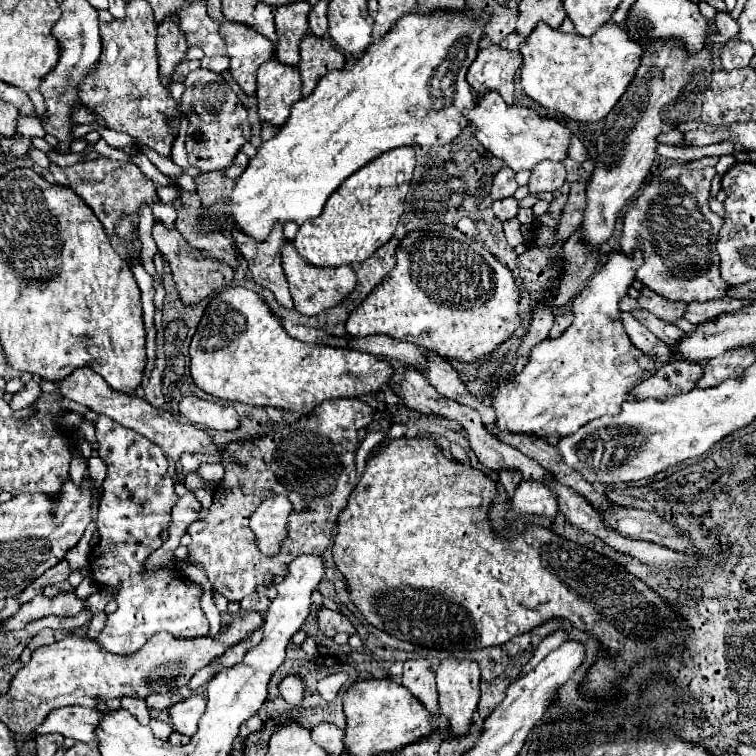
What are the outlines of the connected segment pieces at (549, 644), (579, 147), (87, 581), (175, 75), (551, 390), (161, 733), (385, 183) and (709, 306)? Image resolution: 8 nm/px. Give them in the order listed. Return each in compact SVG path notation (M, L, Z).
M557 631L557 633L549 635L549 637L545 637L545 639L543 639L543 643L541 643L541 647L539 647L539 649L537 649L537 653L533 655L533 659L527 663L527 667L523 667L523 671L521 671L521 675L519 675L519 677L523 677L525 673L529 673L533 667L537 667L537 663L539 663L539 661L549 653L549 651L557 649L563 641L565 641L565 633L563 633L563 631Z
M573 137L571 139L571 147L569 147L569 157L575 161L575 163L579 163L579 165L583 165L585 161L593 161L591 157L589 157L589 153L587 153L587 149L585 149L585 145L577 139L577 137Z
M85 577L75 589L75 593L81 599L85 599L96 591L98 591L98 586L91 577Z
M183 59L183 61L175 67L175 71L171 73L171 81L183 81L183 79L187 77L187 73L189 73L189 71L193 71L193 69L199 69L199 61Z
M611 251L607 257L607 263L601 267L597 275L593 275L587 283L587 287L575 297L573 301L573 323L571 327L557 339L545 339L543 343L535 345L529 357L529 363L519 375L505 373L499 377L499 389L491 393L493 407L497 413L497 425L499 429L515 431L515 433L531 433L537 437L549 437L549 435L571 435L585 423L601 417L601 415L615 415L621 411L623 401L633 401L631 395L633 387L641 381L649 379L657 367L651 357L641 353L631 339L627 337L621 317L619 317L619 299L623 299L633 281L637 269L643 265L641 251L633 251L633 257L623 255L619 251Z
M151 717L149 726L151 727L155 736L160 739L167 740L173 732L173 727L169 722L162 721L159 718Z
M413 147L387 151L379 159L373 159L367 167L361 167L355 175L343 181L343 187L339 187L335 195L331 195L325 203L323 215L319 215L319 219L311 219L311 223L307 223L311 227L303 225L303 231L309 231L311 235L295 237L297 253L315 267L341 267L371 257L395 233L399 217L403 215L413 167Z
M733 297L717 299L713 303L689 303L685 319L689 319L695 325L699 325L699 323L707 323L707 321L717 319L723 313L737 311L737 309L747 307L747 305L751 305L749 299L733 299Z

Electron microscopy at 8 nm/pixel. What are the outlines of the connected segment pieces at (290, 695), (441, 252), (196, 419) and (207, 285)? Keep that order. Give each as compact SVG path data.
M297 675L285 677L285 679L281 681L281 685L279 685L279 691L281 691L283 699L289 701L291 705L299 705L299 703L303 701L303 695L305 695L305 691L303 691L303 681L301 681L301 677L297 677Z
M433 225L427 231L415 231L407 235L397 247L397 265L391 277L383 281L353 313L347 321L347 333L351 337L389 335L399 341L411 341L439 357L449 357L465 363L489 361L491 353L507 341L521 325L519 317L519 289L511 271L497 261L477 239L467 237L451 225Z
M185 397L179 403L179 413L205 429L235 431L239 427L239 415L231 403L223 401L205 401L199 397Z
M157 223L153 227L153 239L157 243L157 249L161 251L161 255L167 259L171 271L173 271L173 281L177 285L177 291L179 291L179 299L185 303L185 305L195 305L199 303L201 299L205 299L207 295L211 293L217 293L219 289L223 287L229 287L231 281L233 281L233 269L223 265L223 263L217 263L217 261L207 261L205 253L191 247L177 229L169 231L167 227L163 227L161 223Z

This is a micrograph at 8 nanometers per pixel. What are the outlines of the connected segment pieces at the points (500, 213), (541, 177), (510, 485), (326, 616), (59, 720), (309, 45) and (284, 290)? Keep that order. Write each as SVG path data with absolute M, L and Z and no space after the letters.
M509 197L509 199L495 201L495 203L493 203L493 211L495 211L495 215L497 215L501 221L509 221L509 219L517 217L519 205L517 205L517 201L515 201L513 197Z
M539 163L535 167L535 171L531 171L531 179L529 179L529 191L531 195L543 193L543 191L551 191L555 193L557 189L561 189L561 185L565 183L565 167L563 163Z
M499 471L499 481L503 483L503 487L505 487L505 491L511 495L515 489L517 489L517 485L521 483L521 473L519 471Z
M321 609L321 611L319 611L319 627L321 627L321 631L323 631L327 637L335 637L335 635L341 633L341 631L345 631L345 633L349 633L349 635L355 633L353 623L351 623L343 613L329 611L329 609Z
M61 707L51 711L45 721L35 729L37 733L61 733L75 741L95 741L95 727L99 725L99 713L89 707Z
M305 35L301 43L301 61L297 65L301 73L301 83L303 83L303 97L311 95L315 85L323 75L335 69L343 69L345 57L343 53L329 41L329 39L319 39L315 35Z
M275 225L275 231L267 237L267 243L255 243L255 239L247 239L241 231L233 227L233 241L237 251L245 257L249 271L255 283L269 289L275 299L285 309L293 309L293 299L289 295L287 277L281 267L281 245L283 245L283 227Z

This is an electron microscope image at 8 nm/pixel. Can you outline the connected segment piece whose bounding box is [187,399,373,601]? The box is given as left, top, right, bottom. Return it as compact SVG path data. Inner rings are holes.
M333 399L319 405L311 419L295 421L281 431L271 431L265 437L253 441L229 443L223 453L231 457L237 455L237 459L243 461L243 467L225 463L225 477L213 491L213 505L203 519L197 519L187 527L187 533L191 535L187 563L201 563L211 585L225 599L241 601L243 597L255 593L259 585L269 585L275 575L285 575L287 565L297 555L323 555L331 543L331 527L337 525L337 517L347 505L347 499L355 487L355 451L359 443L359 429L365 429L371 419L373 409L361 399ZM273 495L285 495L293 503L293 515L287 523L287 539L283 539L281 551L269 557L259 551L255 533L249 529L249 517L265 497Z

